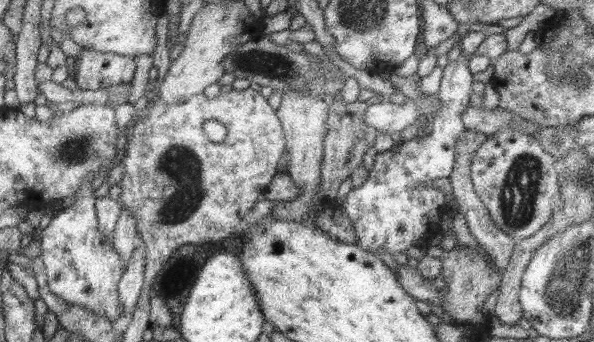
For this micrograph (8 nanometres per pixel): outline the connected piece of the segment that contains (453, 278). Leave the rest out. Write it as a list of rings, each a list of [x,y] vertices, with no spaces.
[[[467,245],[455,246],[450,252],[443,252],[440,257],[442,260],[442,274],[447,283],[447,293],[443,297],[441,308],[451,317],[453,322],[467,322],[467,324],[481,324],[485,318],[479,312],[483,308],[483,302],[493,294],[502,282],[502,275],[499,269],[491,267],[489,259],[482,254],[467,247]]]

